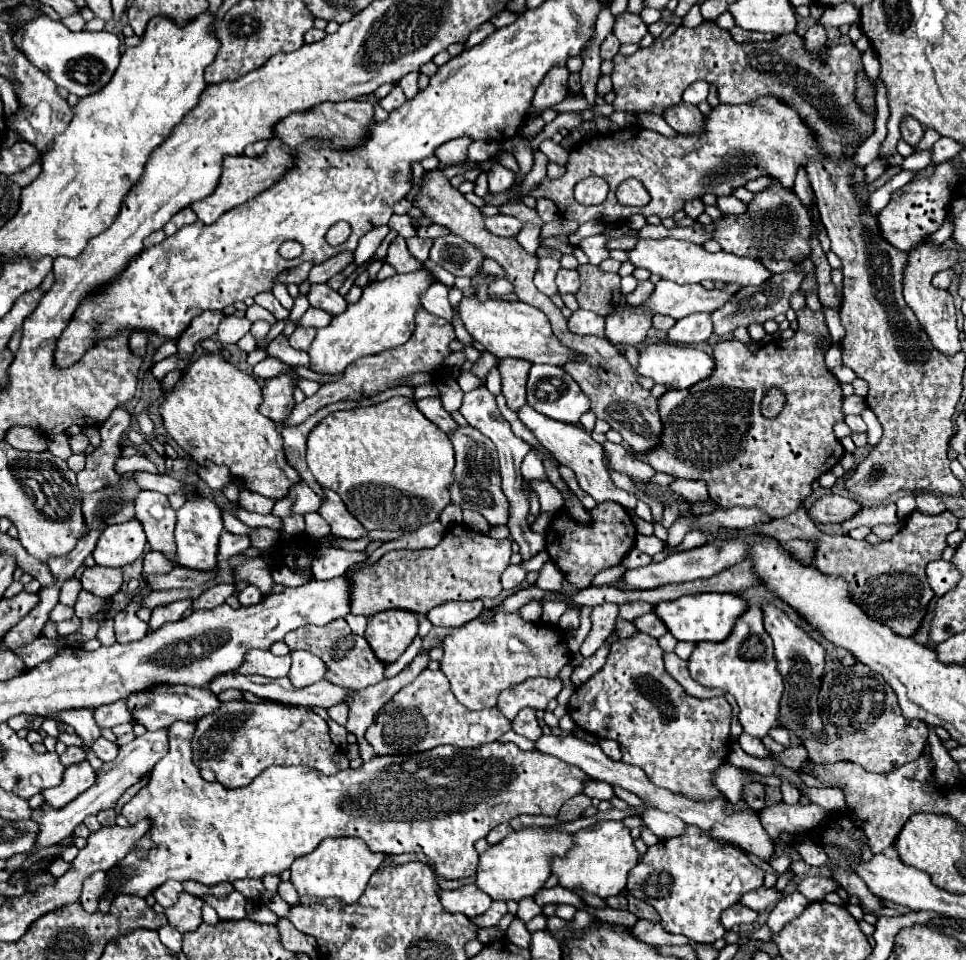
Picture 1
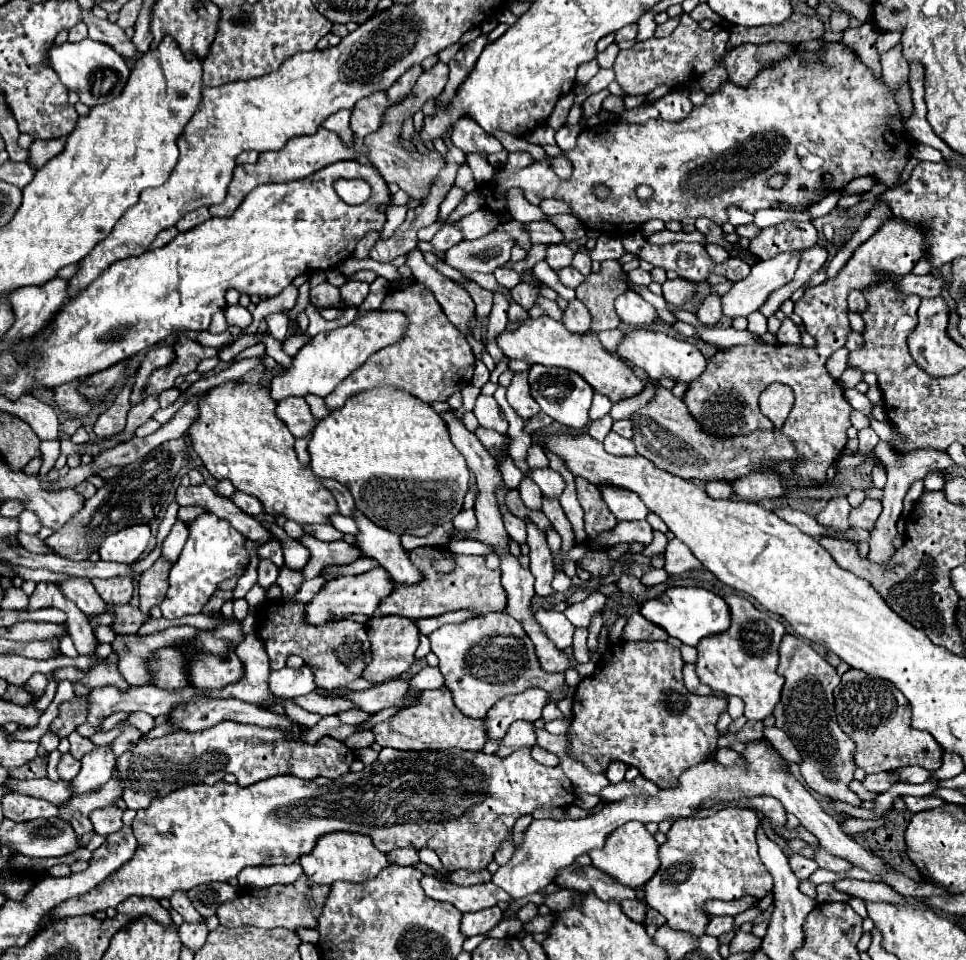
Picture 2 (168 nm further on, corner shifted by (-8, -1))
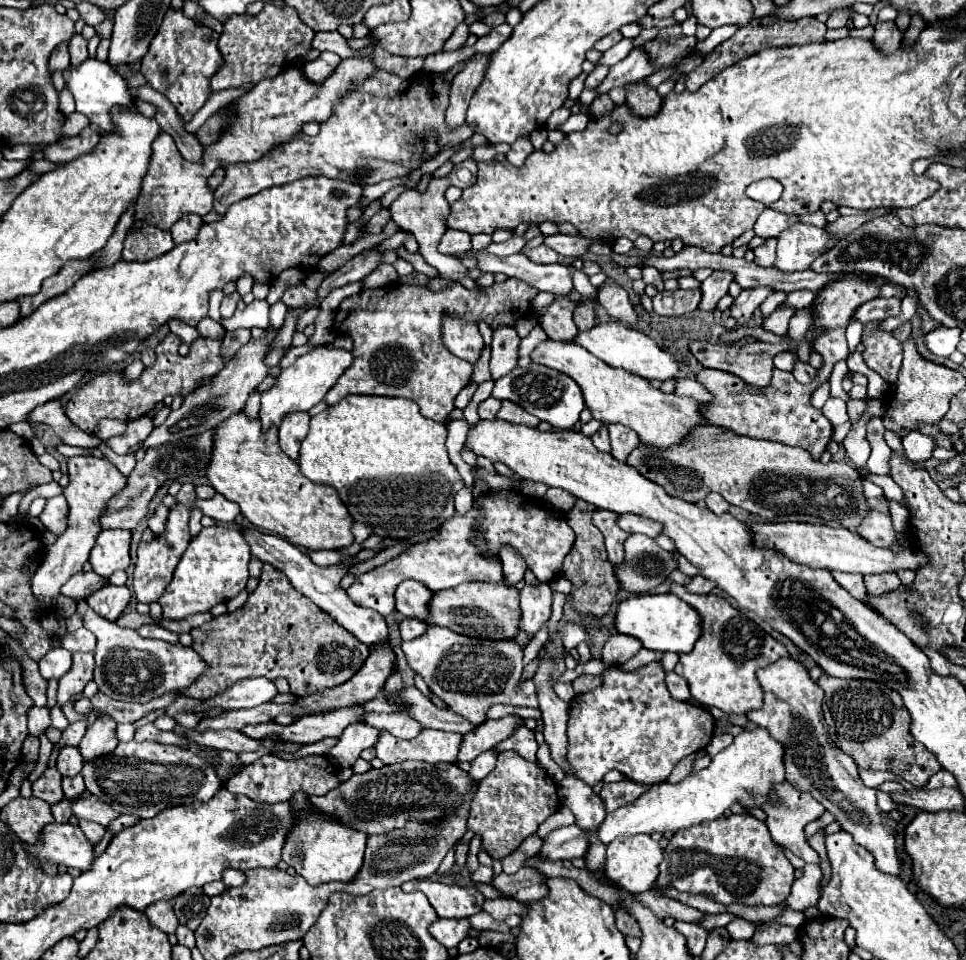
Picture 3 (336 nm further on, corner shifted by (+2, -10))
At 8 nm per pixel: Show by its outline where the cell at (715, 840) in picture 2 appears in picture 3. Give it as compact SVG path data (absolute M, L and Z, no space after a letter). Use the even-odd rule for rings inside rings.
M749 813L719 817L711 823L699 823L677 831L665 847L659 869L659 887L671 883L677 891L691 891L697 895L703 893L723 905L781 903L791 893L791 885L795 881L795 869L783 849L773 843L767 825Z

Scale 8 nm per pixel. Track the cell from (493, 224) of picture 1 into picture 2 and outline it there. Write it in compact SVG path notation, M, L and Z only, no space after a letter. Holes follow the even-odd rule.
M547 220L523 224L523 230L529 234L531 244L557 244L557 242L563 242L561 232L553 224L549 224Z

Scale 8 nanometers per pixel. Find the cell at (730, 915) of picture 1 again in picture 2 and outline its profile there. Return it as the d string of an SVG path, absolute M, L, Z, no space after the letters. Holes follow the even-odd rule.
M713 916L709 920L709 930L707 934L711 936L721 936L725 932L731 932L733 930L733 918L731 916Z

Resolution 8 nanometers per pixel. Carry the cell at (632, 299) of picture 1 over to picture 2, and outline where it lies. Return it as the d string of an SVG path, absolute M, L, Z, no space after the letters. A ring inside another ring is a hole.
M675 278L675 280L667 280L663 284L663 296L667 302L671 302L673 306L681 306L685 304L689 298L693 298L693 294L697 292L695 290L697 284L693 282L685 282L681 278Z

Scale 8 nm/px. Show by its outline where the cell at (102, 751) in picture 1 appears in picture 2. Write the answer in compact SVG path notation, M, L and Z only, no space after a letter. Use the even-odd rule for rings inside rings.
M71 732L69 736L69 744L71 744L71 754L75 756L75 758L83 758L85 754L89 754L89 752L93 752L95 748L97 748L97 744L93 744L89 738L83 738L83 736L79 736L77 732Z

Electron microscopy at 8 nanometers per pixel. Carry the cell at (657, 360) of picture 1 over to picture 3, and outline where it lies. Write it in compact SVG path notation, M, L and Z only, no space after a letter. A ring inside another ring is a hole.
M613 319L605 321L605 323L597 323L595 327L577 333L573 343L581 345L583 349L593 353L595 357L605 361L607 365L621 367L621 369L631 371L635 375L643 375L645 379L667 381L671 377L677 377L677 373L679 373L679 363L675 361L675 357L671 353L659 349L655 345L655 341L651 341L645 333L641 333L637 329L631 329L629 325L621 325L619 321L613 321Z

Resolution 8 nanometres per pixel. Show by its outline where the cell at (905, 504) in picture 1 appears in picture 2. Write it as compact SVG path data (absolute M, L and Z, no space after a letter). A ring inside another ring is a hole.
M927 474L923 482L925 482L925 492L937 492L945 484L945 478L939 474Z

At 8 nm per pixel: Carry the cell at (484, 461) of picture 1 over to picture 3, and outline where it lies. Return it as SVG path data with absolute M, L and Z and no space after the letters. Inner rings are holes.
M503 547L501 551L501 561L503 561L503 571L505 571L505 583L507 585L517 585L527 571L527 565L523 559L517 555L517 551L511 551L511 547Z

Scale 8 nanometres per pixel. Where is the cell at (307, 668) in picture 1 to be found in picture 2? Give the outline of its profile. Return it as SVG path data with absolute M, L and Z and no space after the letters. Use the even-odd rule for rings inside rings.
M303 664L301 668L283 668L273 672L273 678L269 678L269 688L279 698L295 698L309 692L315 692L315 674L313 668Z

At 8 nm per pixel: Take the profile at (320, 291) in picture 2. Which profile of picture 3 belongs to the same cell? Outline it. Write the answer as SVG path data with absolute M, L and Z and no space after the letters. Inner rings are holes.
M297 283L293 287L287 287L285 293L283 293L283 297L281 297L281 301L287 307L293 307L293 309L303 307L307 303L315 303L315 299L317 299L317 293L311 291L311 289L307 289L303 283Z

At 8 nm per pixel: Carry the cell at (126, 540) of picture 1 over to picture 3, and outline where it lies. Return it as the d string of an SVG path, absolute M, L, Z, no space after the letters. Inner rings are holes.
M103 529L97 537L97 543L89 559L93 565L93 571L101 577L111 577L115 571L127 569L131 565L129 541L131 541L131 531Z

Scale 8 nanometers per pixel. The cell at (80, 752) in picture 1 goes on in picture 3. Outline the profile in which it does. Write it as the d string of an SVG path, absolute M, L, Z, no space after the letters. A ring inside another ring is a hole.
M47 769L35 783L33 783L33 797L43 799L47 803L59 803L63 799L61 791L61 775L57 769Z

